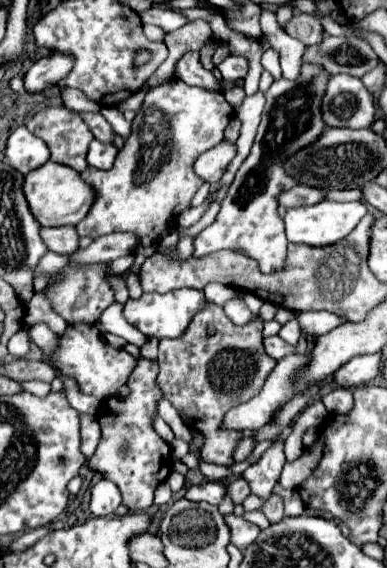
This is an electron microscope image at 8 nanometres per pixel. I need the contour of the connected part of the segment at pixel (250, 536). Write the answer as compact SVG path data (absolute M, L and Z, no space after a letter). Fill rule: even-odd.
M231 514L231 516L225 516L225 520L227 520L229 528L231 528L231 542L233 542L241 552L245 550L245 546L253 544L253 542L257 540L257 534L261 532L261 528L259 528L257 524L249 524L249 522L245 522L241 516Z

